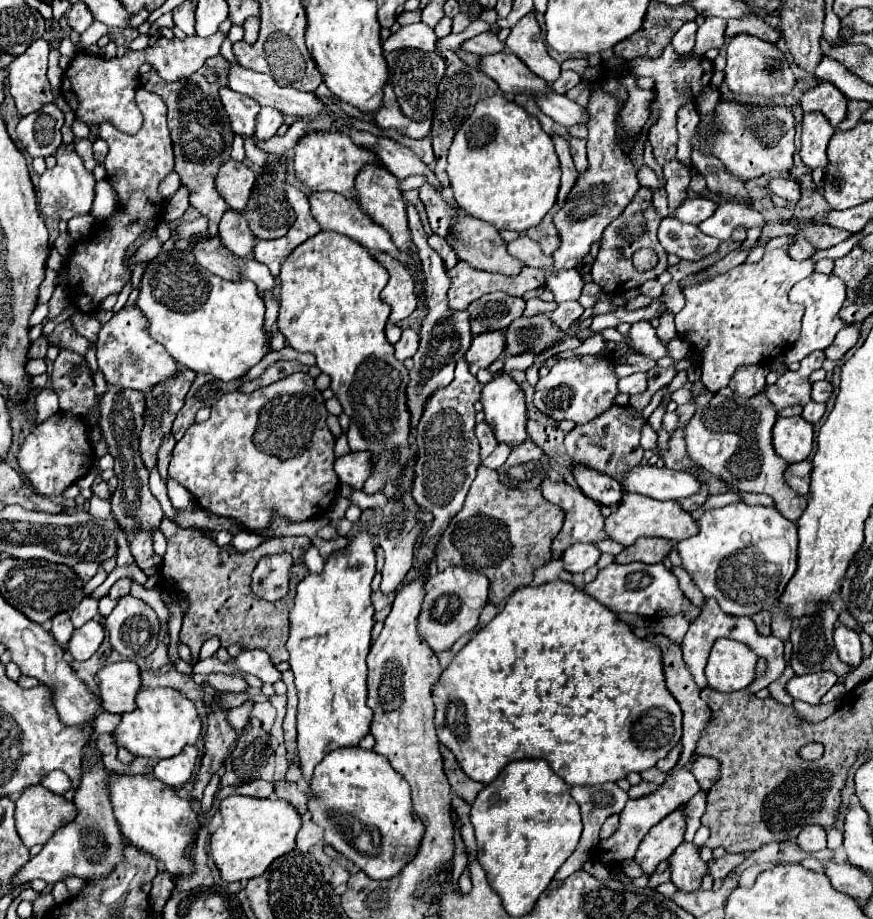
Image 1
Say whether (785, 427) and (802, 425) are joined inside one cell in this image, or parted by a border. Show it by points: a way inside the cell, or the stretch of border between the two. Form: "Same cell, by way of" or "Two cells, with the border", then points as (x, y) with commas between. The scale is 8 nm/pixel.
Same cell, by way of (793, 429)

